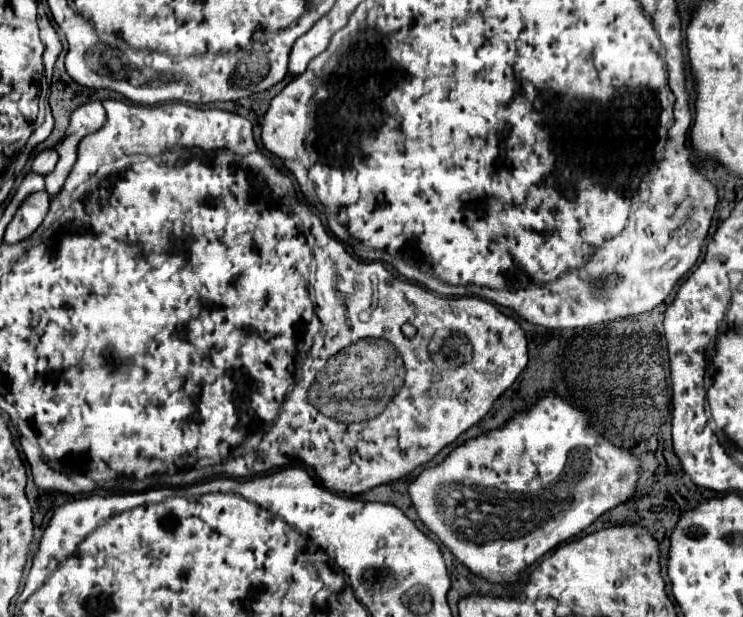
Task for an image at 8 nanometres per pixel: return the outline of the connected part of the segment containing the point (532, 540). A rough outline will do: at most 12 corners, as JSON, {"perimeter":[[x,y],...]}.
{"perimeter":[[548,394],[408,486],[516,582],[634,494],[638,458]]}

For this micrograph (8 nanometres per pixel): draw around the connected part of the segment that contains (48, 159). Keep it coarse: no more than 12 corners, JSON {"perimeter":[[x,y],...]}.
{"perimeter":[[56,150],[40,152],[32,170],[46,176],[58,162]]}

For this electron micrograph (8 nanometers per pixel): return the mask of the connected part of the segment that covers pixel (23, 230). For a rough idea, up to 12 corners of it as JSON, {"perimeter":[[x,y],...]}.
{"perimeter":[[46,192],[32,194],[6,228],[4,242],[18,244],[42,224]]}

